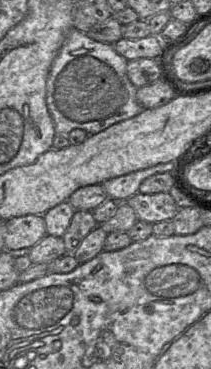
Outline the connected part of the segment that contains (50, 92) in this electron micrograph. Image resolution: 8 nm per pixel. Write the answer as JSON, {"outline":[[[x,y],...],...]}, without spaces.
{"outline":[[[72,28],[52,63],[46,82],[46,104],[56,135],[67,138],[74,129],[94,135],[142,112],[143,107],[136,98],[137,87],[127,75],[127,64],[128,60],[117,53],[114,44],[95,41]]]}

